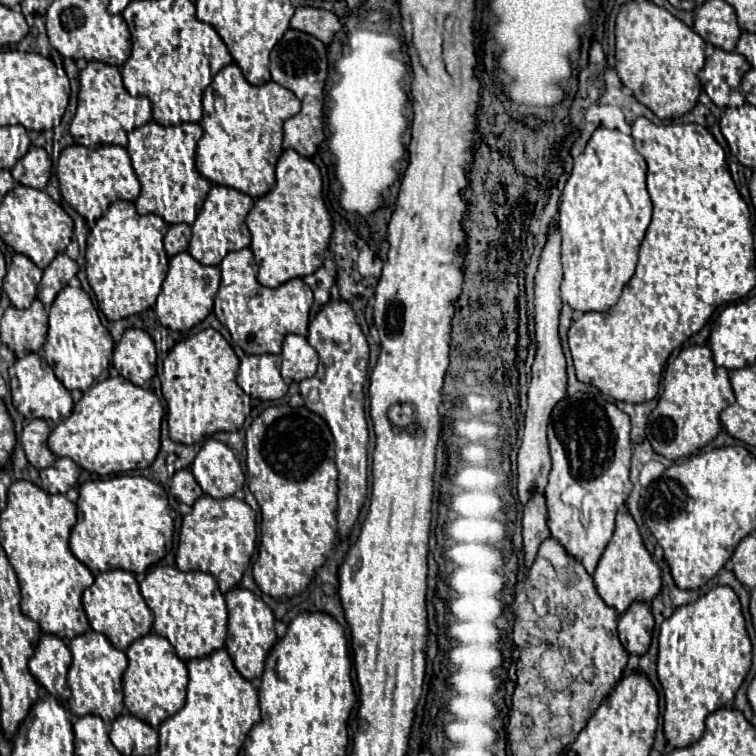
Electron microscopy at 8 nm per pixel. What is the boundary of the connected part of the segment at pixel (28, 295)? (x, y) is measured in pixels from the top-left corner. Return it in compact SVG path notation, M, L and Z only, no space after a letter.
M17 253L3 279L5 293L11 299L11 305L17 309L27 309L31 301L37 297L39 281L41 269L27 255Z

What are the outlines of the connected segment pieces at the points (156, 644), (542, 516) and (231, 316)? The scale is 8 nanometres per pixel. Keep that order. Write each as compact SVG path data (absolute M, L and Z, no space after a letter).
M147 633L133 641L129 649L125 651L129 665L123 673L123 695L125 695L125 707L135 717L143 719L151 727L159 727L161 721L177 713L185 705L185 693L187 693L187 665L183 659L177 657L173 645L157 635Z
M533 493L525 505L523 515L523 543L525 543L525 565L529 567L539 551L543 539L551 533L547 529L547 505L543 493Z
M249 247L231 251L227 257L221 261L221 287L215 297L215 315L217 319L229 329L233 341L249 355L263 355L263 353L281 353L281 343L285 335L297 333L297 335L307 335L307 325L309 325L309 309L313 305L313 291L309 285L303 283L303 279L291 279L275 289L259 285L257 277L257 263L253 259L253 253Z

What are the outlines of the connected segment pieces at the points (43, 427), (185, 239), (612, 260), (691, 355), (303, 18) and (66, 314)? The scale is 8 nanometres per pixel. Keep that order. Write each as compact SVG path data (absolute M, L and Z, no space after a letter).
M31 419L21 433L21 447L29 463L37 469L51 467L57 459L47 447L47 437L49 437L49 425L43 419Z
M187 223L171 225L167 235L165 235L165 251L167 251L167 255L173 257L173 255L177 255L181 251L187 251L189 241L191 241L191 227Z
M597 127L589 137L585 151L575 159L573 171L559 203L559 231L563 237L563 281L561 299L575 311L609 311L621 297L621 289L633 277L637 251L651 221L651 199L645 185L647 163L633 145L633 139L617 129Z
M707 345L685 347L663 377L663 395L647 421L647 439L651 447L667 457L689 457L715 439L721 429L719 413L735 401L729 371L715 365Z
M297 7L291 19L291 27L321 39L325 45L329 45L335 33L341 31L341 23L335 17L335 13L325 9L315 9L315 7Z
M65 287L53 301L49 311L49 333L43 347L43 357L55 371L55 377L69 389L89 389L109 365L113 355L113 339L107 327L101 323L91 297L79 287Z

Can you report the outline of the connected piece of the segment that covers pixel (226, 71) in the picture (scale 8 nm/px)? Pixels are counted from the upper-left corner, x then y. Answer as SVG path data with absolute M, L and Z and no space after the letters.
M231 63L225 65L211 81L211 85L203 93L203 137L197 145L197 169L199 173L209 179L211 183L225 185L231 189L237 189L241 193L247 193L249 197L257 199L273 189L275 185L275 165L283 153L281 139L283 139L283 123L297 115L301 109L301 101L285 87L277 85L275 81L263 83L261 87L255 87L245 81L241 69Z

